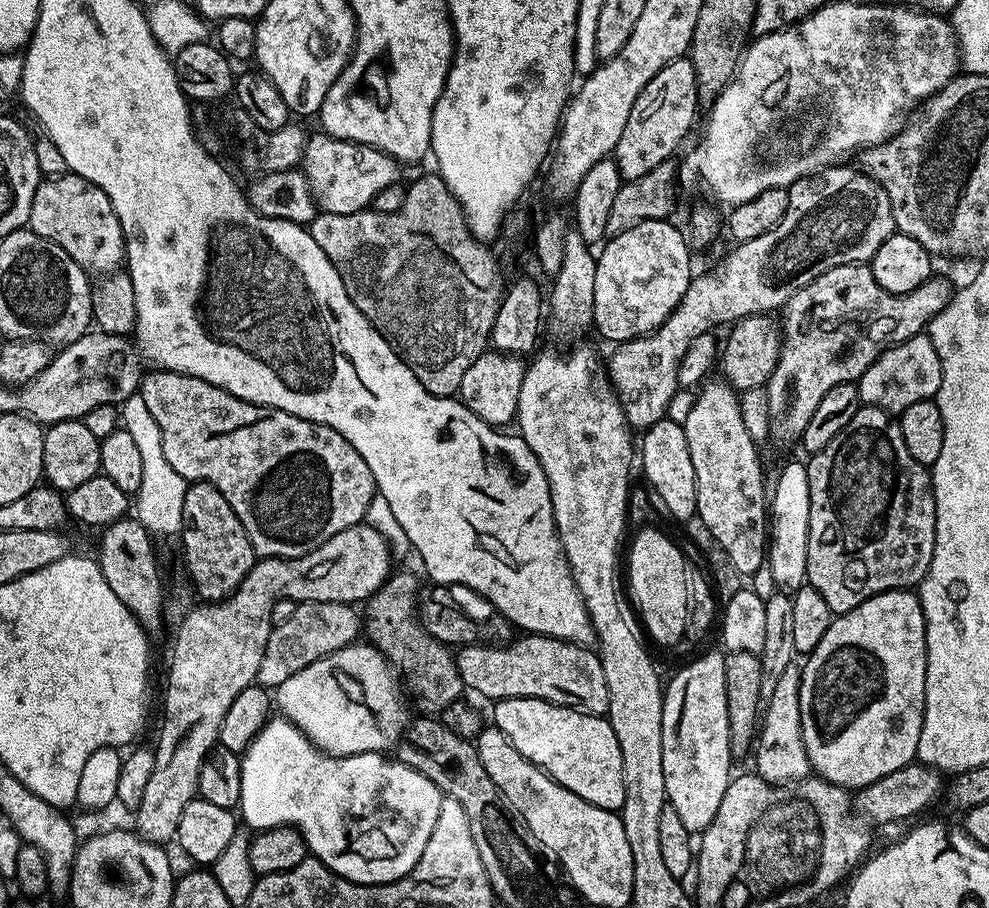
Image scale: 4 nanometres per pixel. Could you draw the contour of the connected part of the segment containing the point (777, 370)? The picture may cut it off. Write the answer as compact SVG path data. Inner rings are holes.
M864 262L834 266L834 270L826 270L826 274L822 274L814 282L802 286L802 290L795 292L791 298L784 303L782 309L784 320L782 319L780 353L778 354L778 362L774 366L774 372L770 374L766 385L769 396L769 426L771 431L775 433L775 435L780 435L784 440L799 441L806 430L806 422L810 422L810 414L814 414L814 410L818 410L818 402L822 402L822 398L826 398L826 390L834 390L834 386L838 386L839 384L851 384L859 381L860 375L883 354L886 348L892 347L894 344L901 344L910 338L921 335L921 333L927 329L928 323L952 301L953 291L954 284L951 284L948 280L943 280L939 274L933 274L929 276L926 282L922 282L922 286L918 286L906 294L890 294L886 290L882 290L882 286L878 286L878 282L874 282L874 274L872 273L871 267Z

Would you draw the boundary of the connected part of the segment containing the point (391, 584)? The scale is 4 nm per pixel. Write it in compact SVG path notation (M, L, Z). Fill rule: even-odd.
M393 571L387 582L363 605L362 632L367 643L384 655L402 680L404 675L403 683L406 688L408 683L412 691L412 700L420 711L417 713L442 714L463 697L460 695L465 695L466 689L449 645L436 640L420 624L418 597L421 591L422 583L414 573Z

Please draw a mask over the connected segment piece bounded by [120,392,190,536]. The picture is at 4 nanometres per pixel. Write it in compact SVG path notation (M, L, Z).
M137 392L131 398L125 400L121 405L121 425L130 434L130 438L134 438L134 446L138 446L138 454L142 458L142 486L139 492L135 493L136 508L140 512L145 512L148 531L153 534L168 536L179 533L184 527L183 522L183 499L186 498L186 492L189 488L189 481L182 478L182 474L178 474L178 470L174 470L174 466L170 466L170 462L166 462L166 454L162 450L162 434L158 430L158 422L154 422L150 410L147 409L146 402L143 401Z

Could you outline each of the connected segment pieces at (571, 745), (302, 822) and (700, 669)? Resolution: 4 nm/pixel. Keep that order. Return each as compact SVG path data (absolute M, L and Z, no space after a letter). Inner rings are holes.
M525 696L497 700L491 708L491 723L498 730L502 730L502 734L506 734L506 738L512 743L514 750L518 750L518 754L525 756L530 763L537 764L566 790L578 794L578 798L599 808L605 808L607 812L619 813L626 798L622 778L622 750L618 746L618 738L614 738L614 730L604 716L592 716L575 708L563 708L560 704Z
M273 715L260 727L260 732L240 756L242 794L238 816L252 830L297 828L308 844L308 851L317 860L355 884L389 884L414 870L434 822L438 822L441 791L426 774L418 774L410 766L388 754L363 752L353 756L332 756L315 748L285 716Z
M708 652L680 668L663 689L662 774L666 778L666 804L682 818L686 830L703 832L714 814L733 775L730 718L726 714L725 653Z

